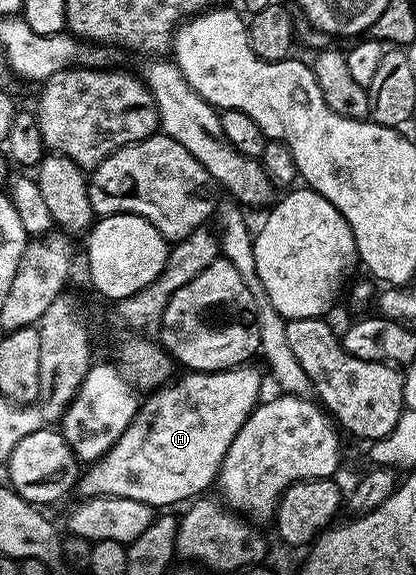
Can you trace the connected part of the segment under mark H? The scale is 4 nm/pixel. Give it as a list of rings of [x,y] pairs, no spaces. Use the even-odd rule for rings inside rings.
[[[252,366],[226,368],[220,372],[184,371],[179,381],[168,382],[156,389],[139,405],[139,413],[133,422],[117,438],[117,442],[105,455],[90,465],[77,481],[80,497],[112,496],[133,498],[133,502],[145,502],[150,508],[167,510],[170,504],[182,505],[202,497],[207,487],[216,483],[219,467],[233,446],[233,438],[249,418],[249,414],[260,403],[259,387],[263,380]]]

